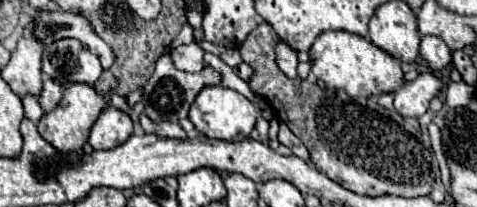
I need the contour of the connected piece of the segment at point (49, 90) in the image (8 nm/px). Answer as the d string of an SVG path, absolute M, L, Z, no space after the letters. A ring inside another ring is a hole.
M46 76L46 78L44 78L44 90L42 90L42 96L38 98L42 110L44 110L44 112L54 110L54 108L60 104L60 100L62 100L62 92L64 92L64 86L62 86L58 80Z

